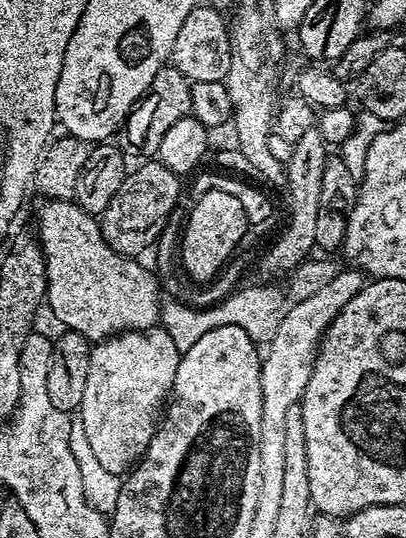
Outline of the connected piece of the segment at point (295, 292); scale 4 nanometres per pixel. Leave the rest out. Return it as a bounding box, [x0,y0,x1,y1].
[160,259,335,354]

